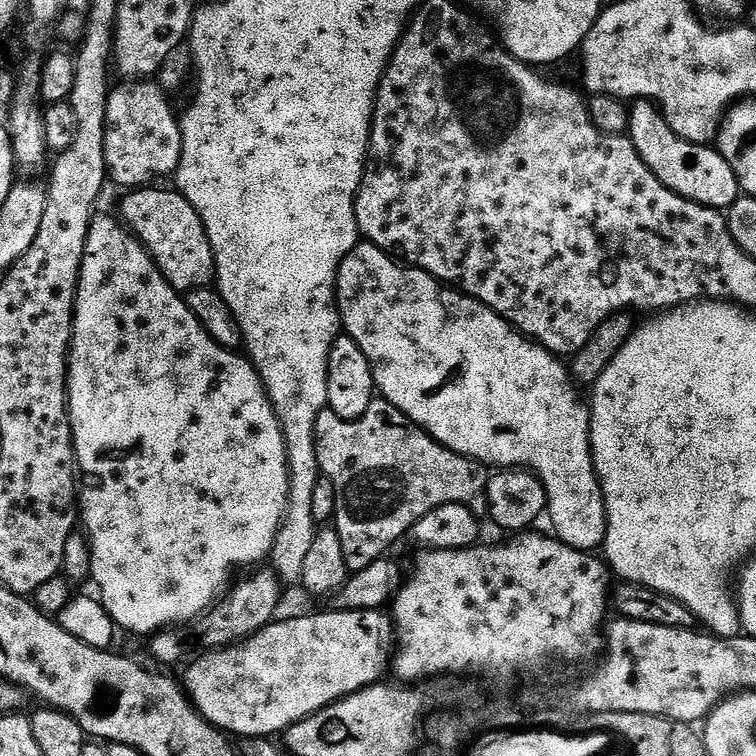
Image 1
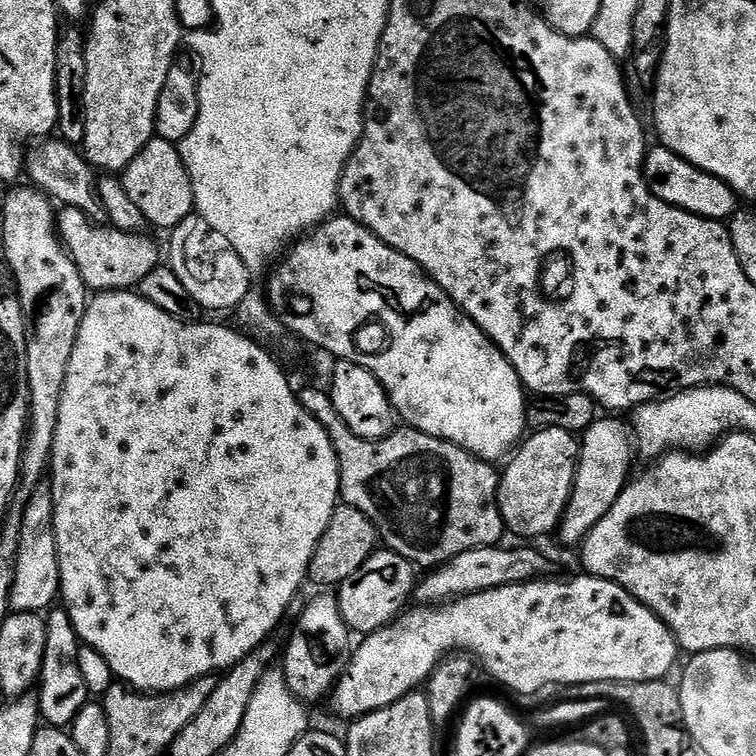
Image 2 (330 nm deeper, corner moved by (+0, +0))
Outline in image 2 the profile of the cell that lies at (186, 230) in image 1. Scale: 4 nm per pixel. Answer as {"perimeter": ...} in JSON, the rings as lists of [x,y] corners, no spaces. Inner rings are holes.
{"perimeter":[[[65,207],[58,216],[58,235],[72,257],[78,274],[84,280],[84,287],[93,293],[118,292],[135,289],[150,274],[150,270],[161,267],[160,248],[148,236],[142,236],[139,231],[124,232],[111,226],[96,228],[97,221],[80,209]]]}

